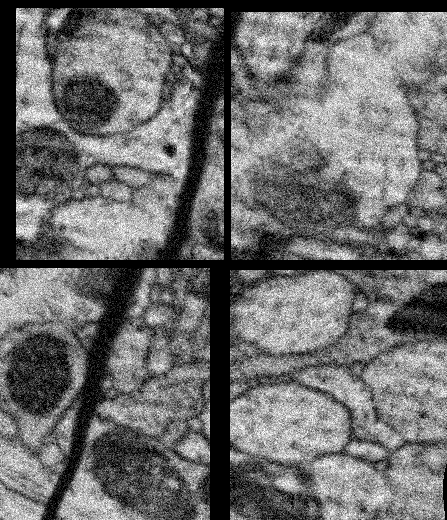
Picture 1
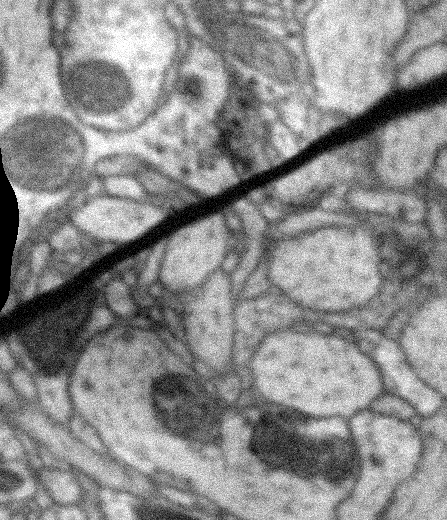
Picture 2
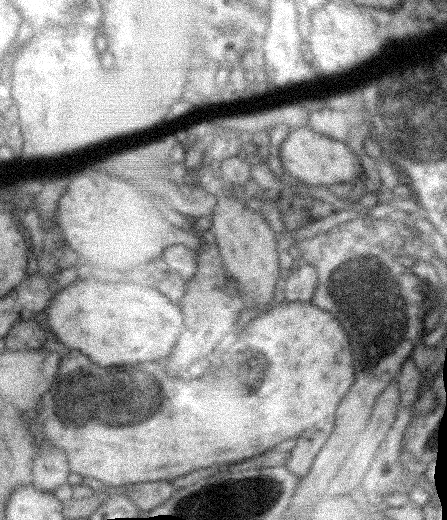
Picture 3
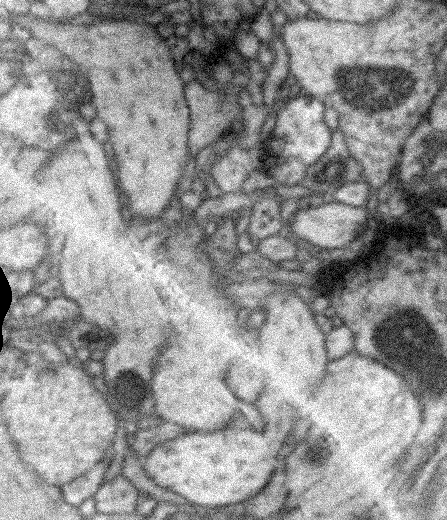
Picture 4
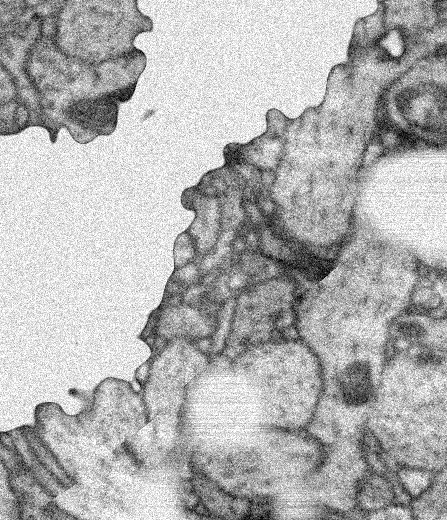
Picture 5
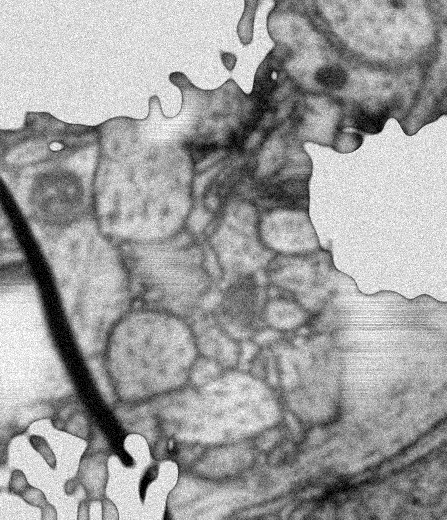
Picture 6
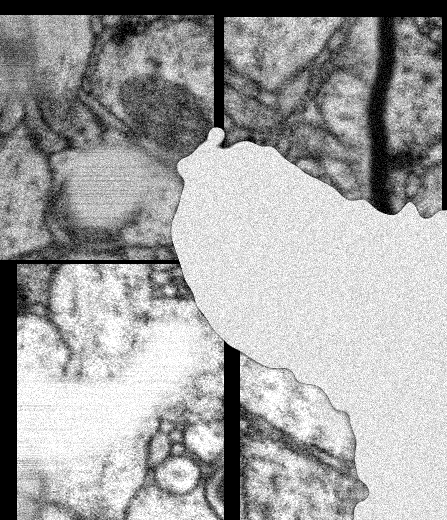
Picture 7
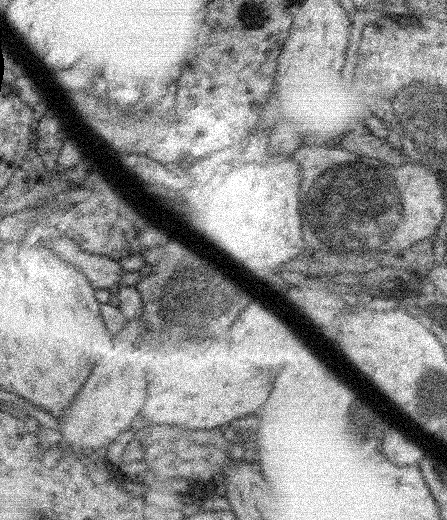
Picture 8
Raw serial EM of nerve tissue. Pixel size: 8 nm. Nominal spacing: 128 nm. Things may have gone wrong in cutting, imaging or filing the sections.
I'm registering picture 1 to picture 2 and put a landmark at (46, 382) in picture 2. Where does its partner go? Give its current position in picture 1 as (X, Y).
(27, 434)

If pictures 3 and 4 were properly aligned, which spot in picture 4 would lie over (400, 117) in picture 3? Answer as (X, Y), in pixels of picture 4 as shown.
(421, 178)

